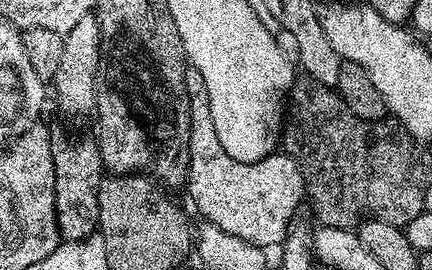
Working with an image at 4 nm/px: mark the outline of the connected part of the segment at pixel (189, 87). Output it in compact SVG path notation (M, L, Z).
M193 68L187 69L186 72L186 95L190 101L190 143L188 144L185 193L190 193L190 198L194 201L195 208L202 213L201 217L207 222L216 224L216 228L224 228L224 232L232 232L232 236L240 236L240 240L248 240L253 246L263 248L271 248L270 246L277 247L282 239L285 238L286 230L290 226L290 223L294 221L296 215L299 213L298 204L301 201L303 203L303 200L306 198L306 181L302 178L302 169L298 166L298 162L285 152L272 153L259 162L232 160L232 156L228 156L228 152L224 152L224 148L220 148L220 140L216 140L216 128L212 128L212 108L208 108L208 88L204 88L204 76L200 76L200 72Z

